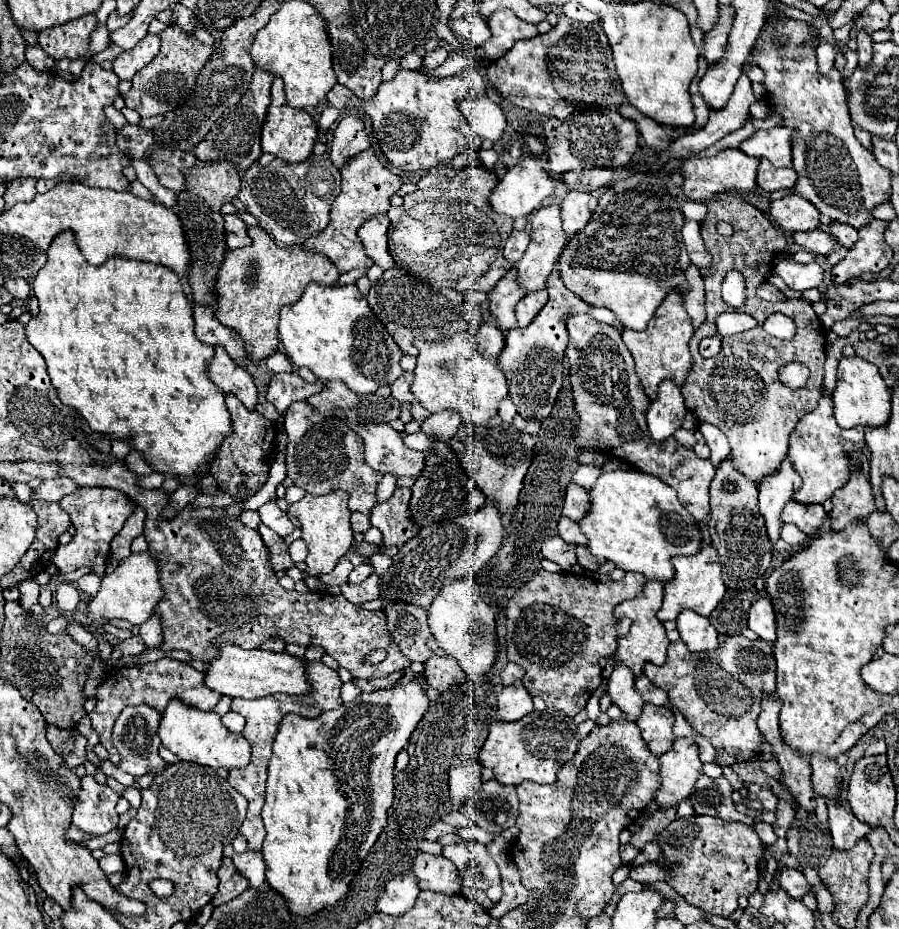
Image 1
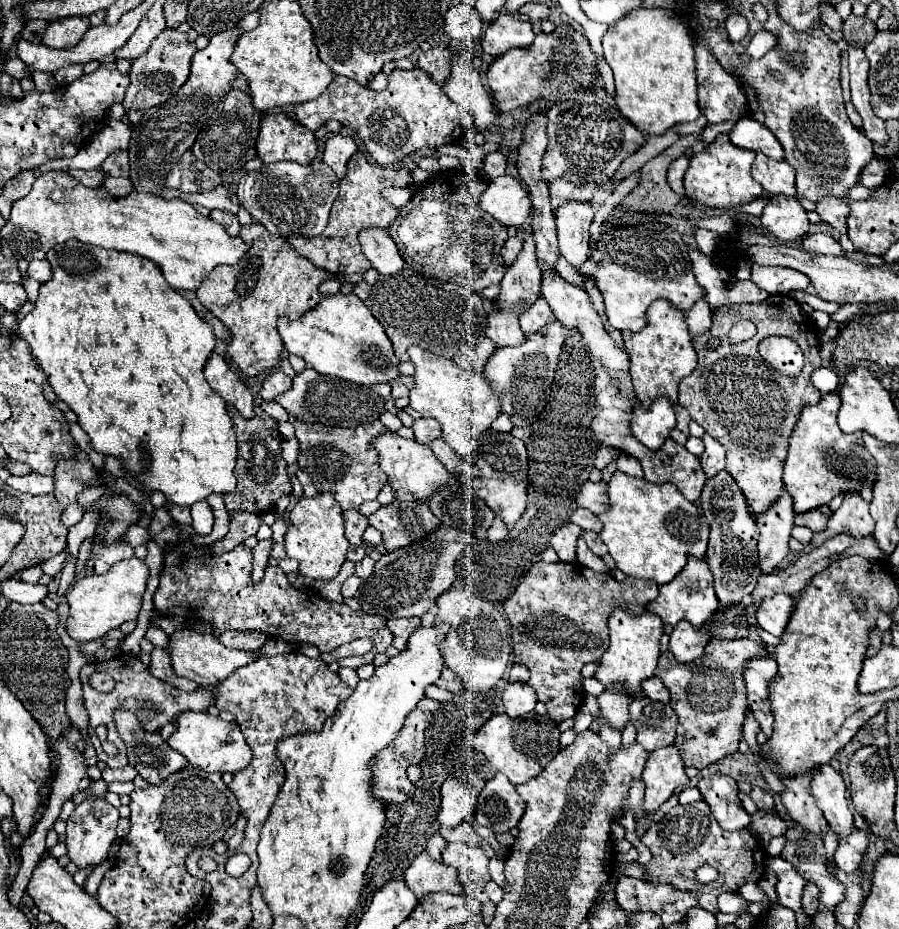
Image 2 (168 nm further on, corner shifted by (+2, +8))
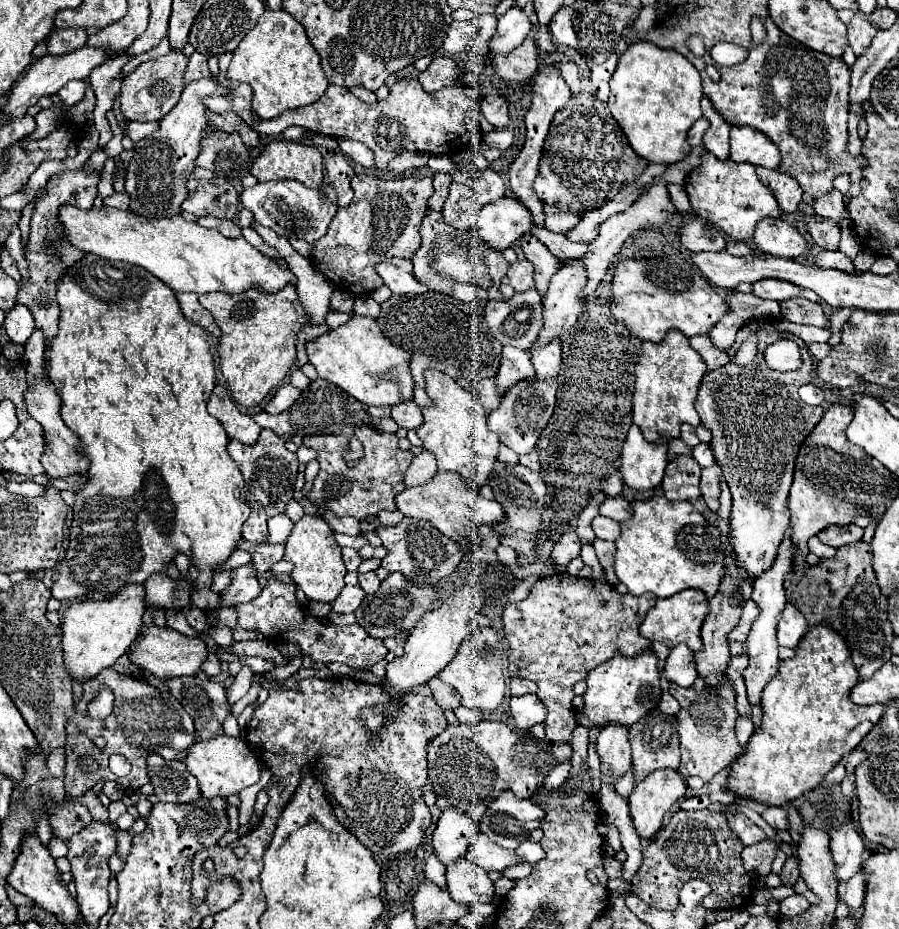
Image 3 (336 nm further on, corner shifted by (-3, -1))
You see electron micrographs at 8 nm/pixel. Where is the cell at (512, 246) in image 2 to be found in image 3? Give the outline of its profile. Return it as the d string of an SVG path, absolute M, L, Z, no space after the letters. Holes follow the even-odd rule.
M516 260L514 264L510 264L508 268L508 280L510 280L510 286L516 290L516 292L526 292L526 290L532 290L536 284L534 284L534 270L532 270L532 264L528 260Z

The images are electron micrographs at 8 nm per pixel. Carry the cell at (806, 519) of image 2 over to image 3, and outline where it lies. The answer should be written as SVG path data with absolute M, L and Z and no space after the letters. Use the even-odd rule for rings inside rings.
M848 524L848 526L830 526L826 530L822 530L818 534L820 542L824 542L826 546L832 546L832 548L842 548L846 544L852 544L852 542L858 542L858 538L862 538L864 530L858 528L856 524Z

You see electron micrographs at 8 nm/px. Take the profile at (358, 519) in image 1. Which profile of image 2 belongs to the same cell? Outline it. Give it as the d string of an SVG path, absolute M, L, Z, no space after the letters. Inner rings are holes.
M351 509L351 511L343 511L345 517L345 537L349 539L351 545L363 545L361 535L369 525L369 519L365 515L361 515L359 511Z

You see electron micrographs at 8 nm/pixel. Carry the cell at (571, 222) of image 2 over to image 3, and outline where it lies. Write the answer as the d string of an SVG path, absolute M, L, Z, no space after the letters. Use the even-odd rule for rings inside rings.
M572 260L568 268L560 268L542 298L542 314L544 326L534 340L534 346L546 346L556 338L562 338L576 322L582 300L582 284L586 284L586 268L582 268L580 260Z

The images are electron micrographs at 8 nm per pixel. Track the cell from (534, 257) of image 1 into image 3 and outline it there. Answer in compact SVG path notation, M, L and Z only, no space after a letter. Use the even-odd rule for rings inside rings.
M534 290L518 292L504 302L488 302L484 308L484 318L492 336L500 344L530 350L534 336L538 336L542 328L540 300L540 294Z

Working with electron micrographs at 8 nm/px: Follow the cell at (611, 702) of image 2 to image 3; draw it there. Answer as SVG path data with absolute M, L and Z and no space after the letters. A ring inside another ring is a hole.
M604 728L598 734L596 752L598 752L600 762L604 762L608 766L608 770L612 774L610 786L614 786L616 780L622 778L632 766L628 730L626 728Z

